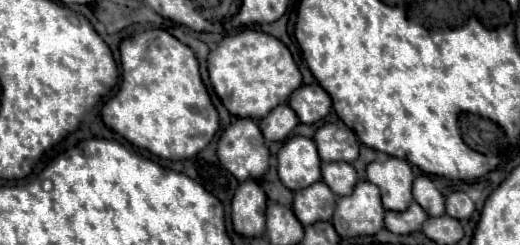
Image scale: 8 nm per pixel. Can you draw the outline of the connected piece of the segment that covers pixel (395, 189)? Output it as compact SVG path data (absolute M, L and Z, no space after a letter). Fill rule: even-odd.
M388 156L382 162L370 162L366 168L366 180L380 188L382 204L386 210L406 210L406 206L410 206L412 178L410 164L394 156Z

